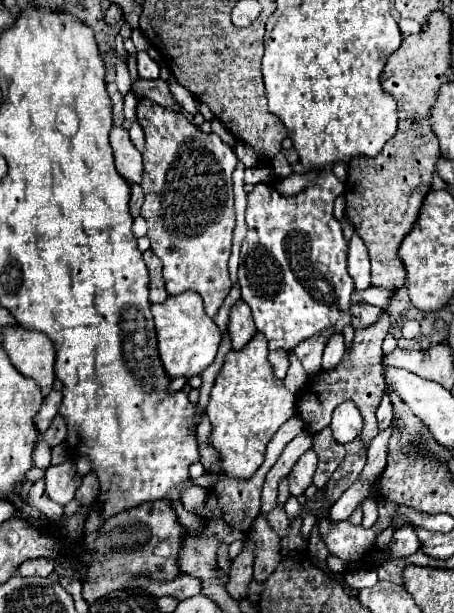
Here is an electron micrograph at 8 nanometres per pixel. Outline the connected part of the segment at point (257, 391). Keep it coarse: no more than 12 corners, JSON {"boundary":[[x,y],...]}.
{"boundary":[[262,333],[230,351],[206,415],[228,477],[248,479],[296,397]]}

